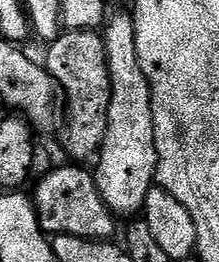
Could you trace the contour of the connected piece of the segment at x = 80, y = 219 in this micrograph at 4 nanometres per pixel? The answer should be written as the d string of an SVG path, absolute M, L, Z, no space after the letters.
M52 167L51 171L34 181L33 203L39 227L48 237L76 236L86 240L111 240L114 237L116 217L107 208L107 203L97 190L97 182L86 167Z

